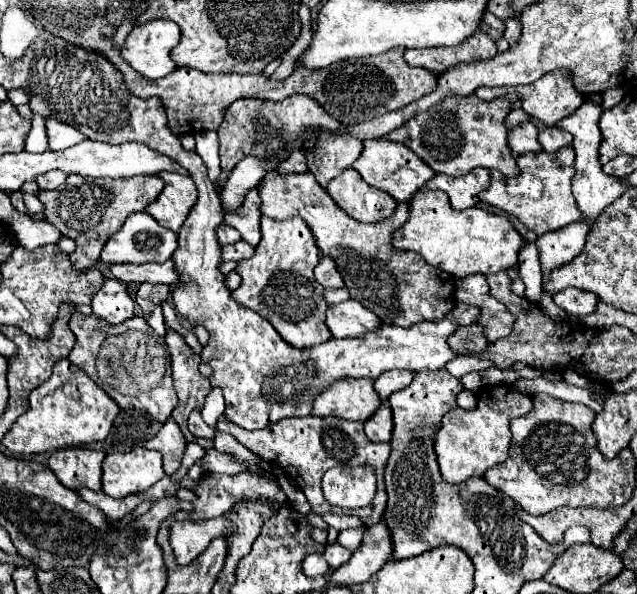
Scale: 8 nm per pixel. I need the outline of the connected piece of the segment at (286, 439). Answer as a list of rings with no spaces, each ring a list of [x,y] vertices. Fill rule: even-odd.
[[[221,414],[219,420],[217,420],[217,430],[229,432],[233,438],[237,438],[251,452],[259,454],[263,460],[279,464],[293,478],[293,482],[303,490],[303,494],[307,496],[307,500],[311,504],[311,510],[315,514],[321,516],[325,512],[338,514],[342,512],[357,515],[361,518],[366,528],[383,520],[383,510],[385,510],[385,504],[387,504],[383,472],[385,472],[385,466],[387,466],[391,444],[389,442],[381,442],[381,444],[371,442],[365,436],[365,432],[363,432],[363,422],[349,422],[349,420],[335,418],[335,416],[325,416],[325,418],[305,416],[305,418],[285,418],[285,420],[277,422],[277,424],[267,426],[265,430],[249,432],[245,428],[233,424],[229,418],[225,418],[225,414]],[[347,462],[349,464],[371,464],[375,468],[377,478],[375,500],[364,508],[349,510],[333,507],[323,498],[323,492],[321,492],[321,478],[323,478],[323,474],[329,468],[335,468],[335,466],[347,464]]]

